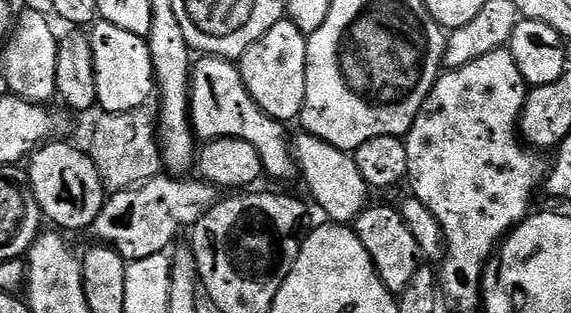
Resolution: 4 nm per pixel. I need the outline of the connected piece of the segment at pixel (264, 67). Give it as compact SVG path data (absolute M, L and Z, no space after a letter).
M291 21L274 23L258 41L239 56L237 66L252 98L269 118L298 120L305 101L307 35Z

